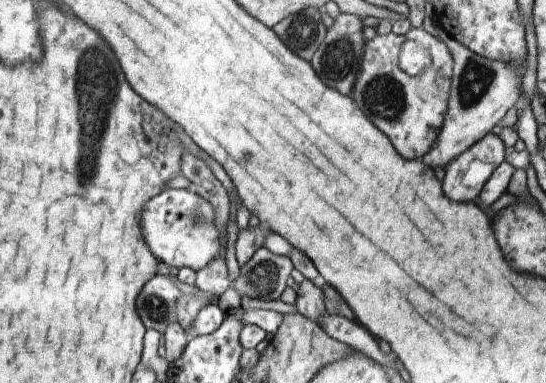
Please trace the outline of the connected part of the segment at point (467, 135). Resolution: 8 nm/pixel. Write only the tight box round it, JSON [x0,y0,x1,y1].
[420,27,521,169]

